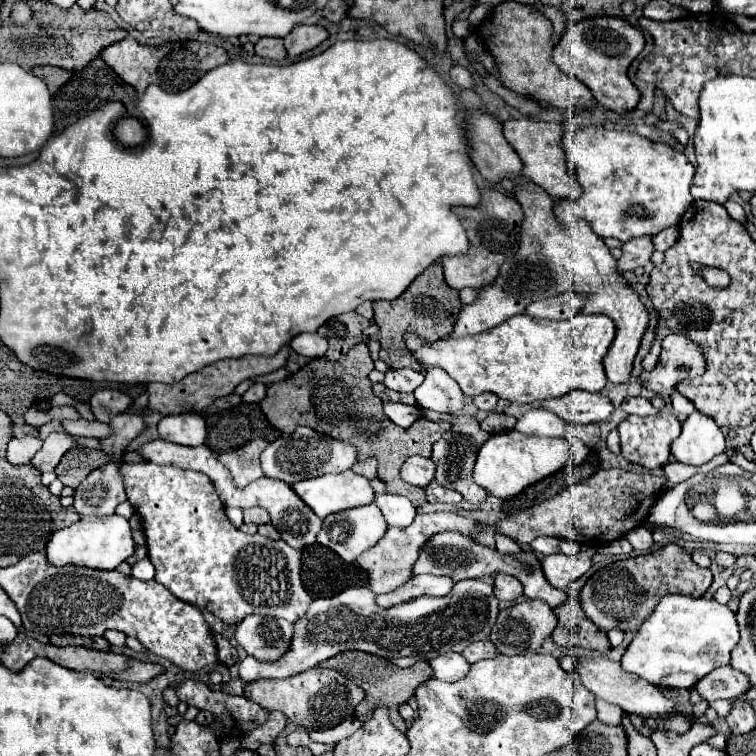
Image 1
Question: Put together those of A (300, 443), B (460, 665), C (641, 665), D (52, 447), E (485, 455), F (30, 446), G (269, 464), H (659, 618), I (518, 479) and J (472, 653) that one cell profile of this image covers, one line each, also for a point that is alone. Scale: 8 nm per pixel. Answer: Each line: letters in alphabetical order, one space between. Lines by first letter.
A G
B
C H
D
E I
F
J

